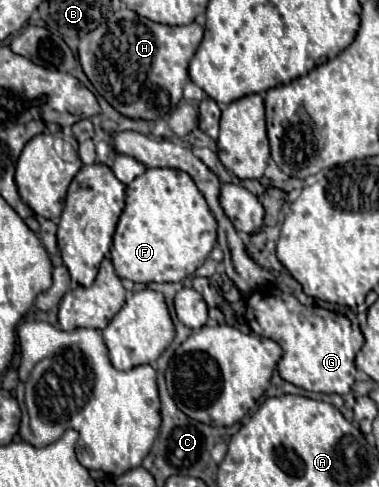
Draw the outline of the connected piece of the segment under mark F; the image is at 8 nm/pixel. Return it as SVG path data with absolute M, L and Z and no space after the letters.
M148 168L142 176L126 186L126 206L120 214L114 244L110 248L110 258L114 270L120 278L128 278L132 282L182 282L186 276L194 274L194 270L204 264L210 250L216 246L216 220L208 210L208 204L194 180L180 170L170 168Z

